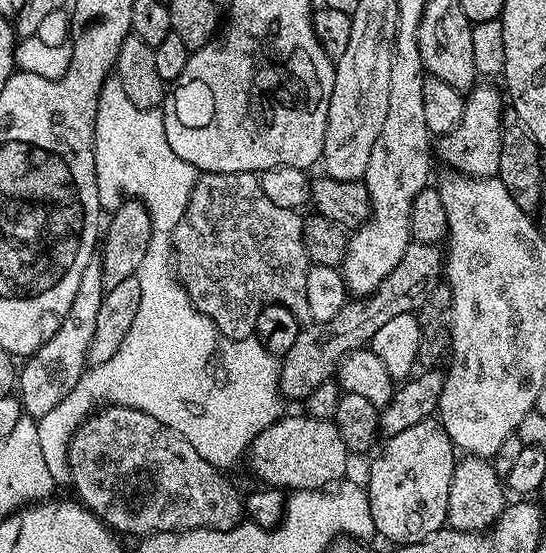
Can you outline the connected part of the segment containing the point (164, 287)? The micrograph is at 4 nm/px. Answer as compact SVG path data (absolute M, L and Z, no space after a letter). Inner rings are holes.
M109 78L103 84L95 119L95 177L99 206L103 210L114 210L121 207L125 200L139 200L151 215L152 238L145 258L134 274L141 282L141 306L137 306L137 318L133 318L129 334L125 334L121 350L117 350L109 362L88 367L77 386L73 386L73 390L69 390L69 394L65 394L65 398L61 398L61 402L49 410L49 414L38 417L37 433L42 456L59 486L66 485L71 474L67 445L71 443L75 431L83 425L83 404L91 404L94 400L153 414L157 422L173 426L173 430L185 437L193 445L193 450L201 454L201 458L220 470L227 470L230 464L242 461L257 436L285 412L285 397L279 391L280 361L272 352L265 350L265 346L261 346L254 336L234 340L223 335L208 316L197 310L175 274L171 233L181 222L185 206L189 206L197 169L189 166L185 158L177 158L177 154L173 154L173 146L169 146L169 138L165 138L163 118L162 111L133 106L119 79Z

